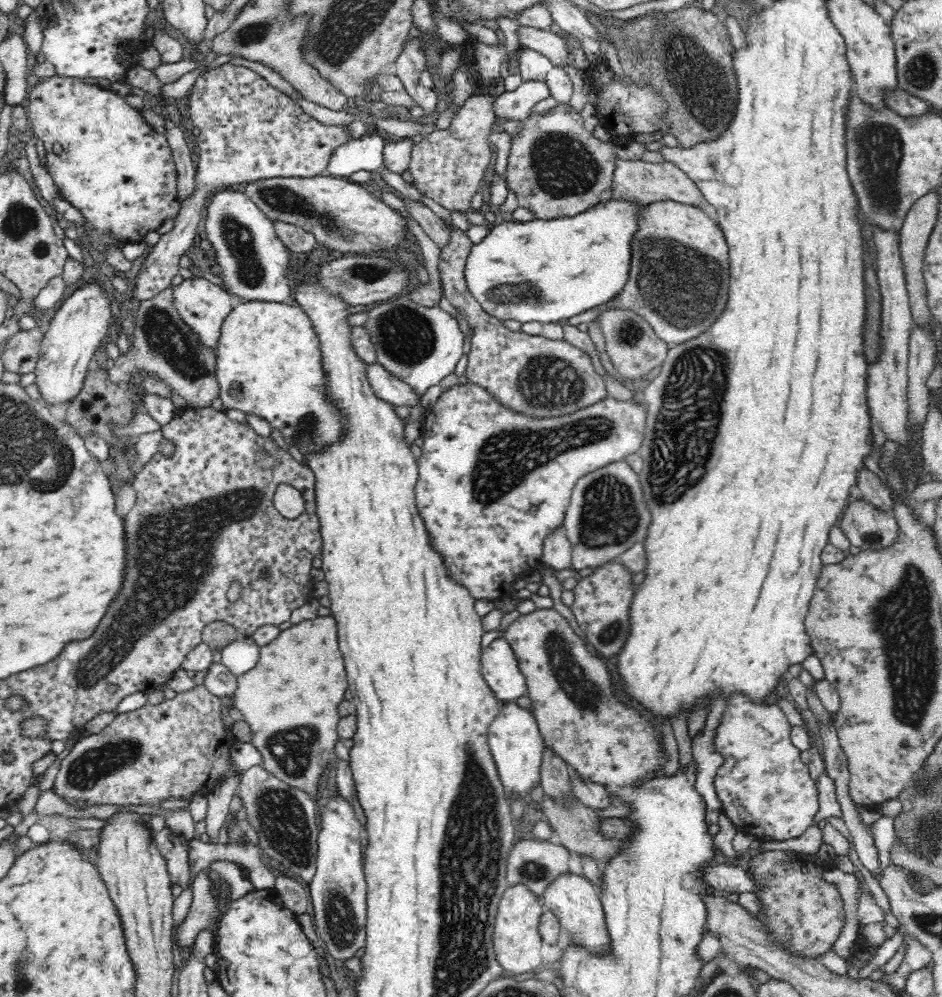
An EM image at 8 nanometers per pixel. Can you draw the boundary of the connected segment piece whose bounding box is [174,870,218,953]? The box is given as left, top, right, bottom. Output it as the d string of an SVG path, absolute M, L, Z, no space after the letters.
M202 870L192 884L192 909L185 922L178 924L176 932L174 932L174 940L180 942L184 949L192 953L194 946L194 937L200 929L204 927L213 927L213 922L216 922L218 909L215 905L215 892L213 892L214 883L210 880L208 870Z

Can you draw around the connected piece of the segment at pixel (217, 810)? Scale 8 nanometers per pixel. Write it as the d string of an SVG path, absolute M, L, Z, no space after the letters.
M231 778L226 783L214 788L207 798L206 832L210 843L218 844L219 830L224 826L229 814L230 803L233 796L238 794L239 779Z

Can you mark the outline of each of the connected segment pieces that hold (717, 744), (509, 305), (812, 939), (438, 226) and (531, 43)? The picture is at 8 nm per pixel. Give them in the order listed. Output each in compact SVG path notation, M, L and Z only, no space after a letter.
M734 691L726 699L726 710L722 722L714 730L714 750L726 758L724 766L716 770L712 780L718 802L722 804L724 815L729 822L758 841L786 842L799 838L812 826L818 814L819 803L814 780L810 777L807 765L800 759L801 751L790 740L790 723L782 709L776 704L756 703L748 693Z
M612 197L608 202L600 202L592 205L590 208L584 209L582 212L576 213L574 216L563 216L552 220L531 220L527 222L506 221L495 225L490 233L478 244L473 244L469 252L464 276L468 283L468 289L472 295L476 297L481 308L488 314L495 316L501 322L504 320L516 320L522 325L527 322L540 322L542 324L560 323L567 321L573 316L582 315L588 310L611 303L611 301L623 292L624 286L628 284L630 275L630 262L632 262L632 244L634 238L638 234L638 216L642 214L642 210L647 206L642 201L634 201L634 199L624 199L622 197Z
M770 850L752 855L748 860L749 874L755 884L754 896L760 902L762 914L755 916L773 938L793 958L820 959L832 950L846 926L842 896L836 884L824 880L824 872L833 865L818 854L796 850Z
M404 198L406 210L416 219L416 222L424 229L424 232L442 249L452 242L449 226L446 219L438 217L424 204L418 204L409 198Z
M520 25L514 34L521 46L540 52L552 61L553 66L572 66L568 57L568 45L562 37L550 30Z

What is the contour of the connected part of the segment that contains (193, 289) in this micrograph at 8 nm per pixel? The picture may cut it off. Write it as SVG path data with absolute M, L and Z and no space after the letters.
M199 277L186 278L175 286L174 301L181 318L200 336L200 341L215 350L222 322L236 304L234 298L224 292L220 286L214 285L204 277Z

